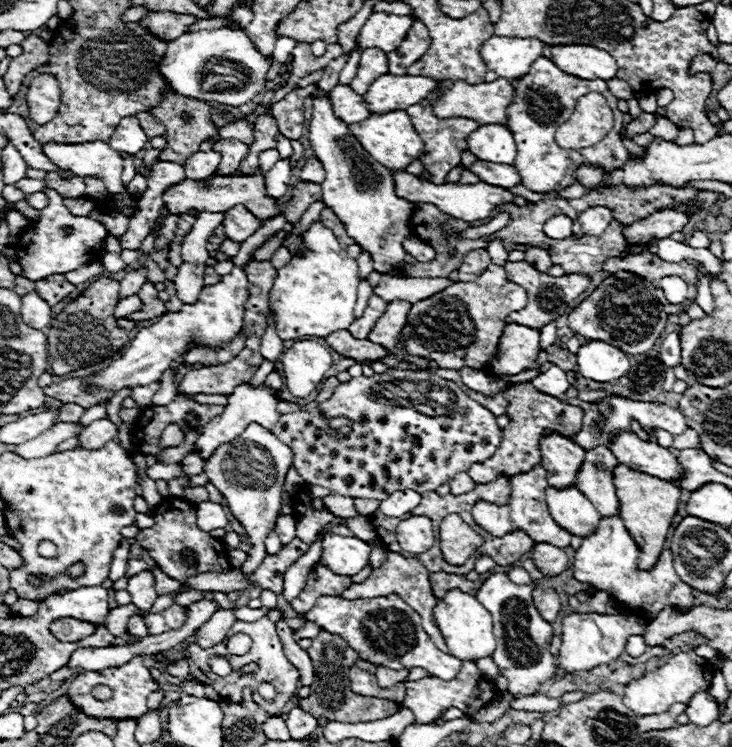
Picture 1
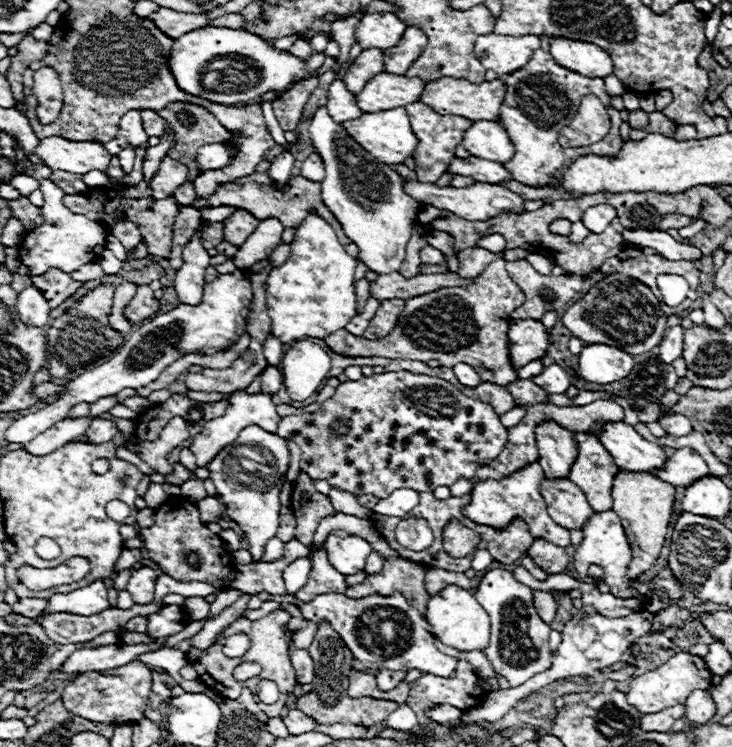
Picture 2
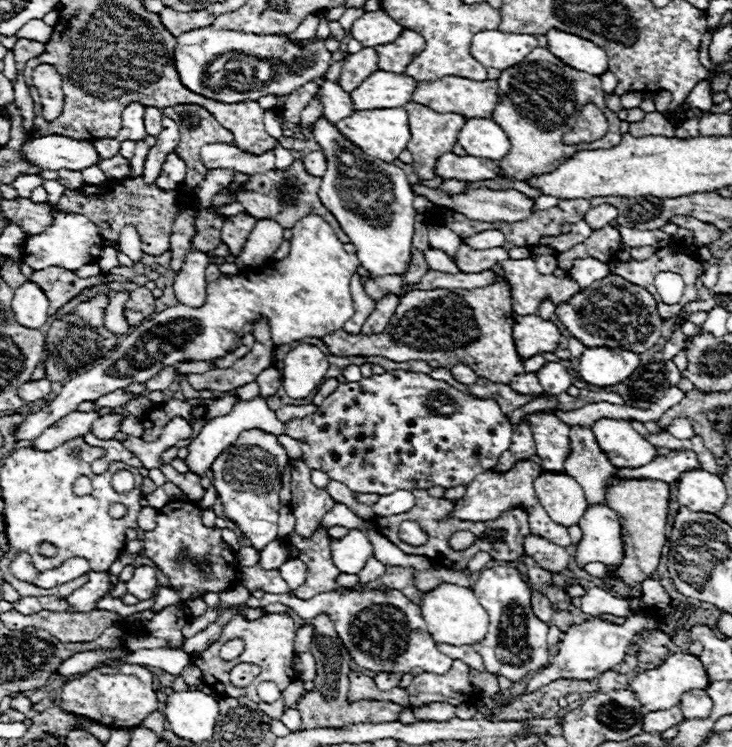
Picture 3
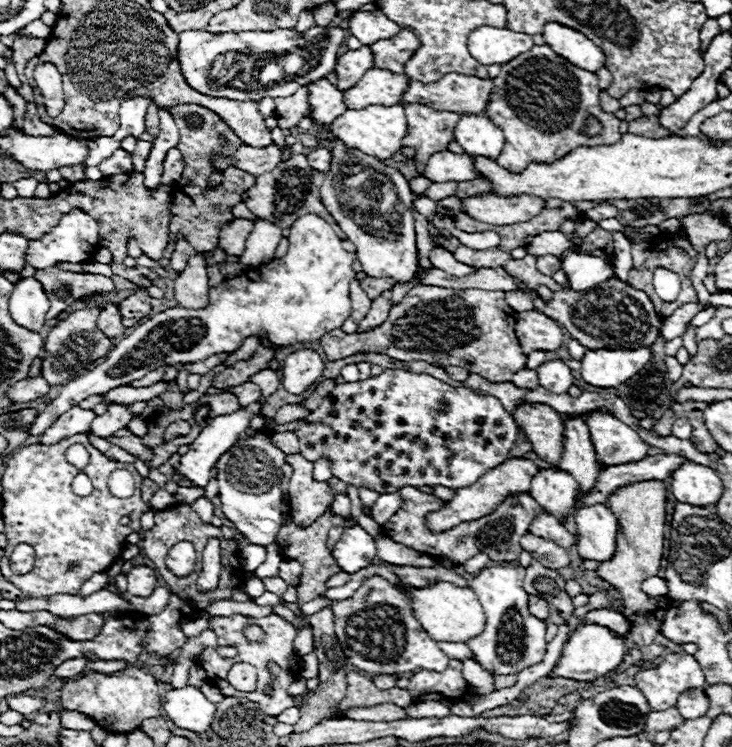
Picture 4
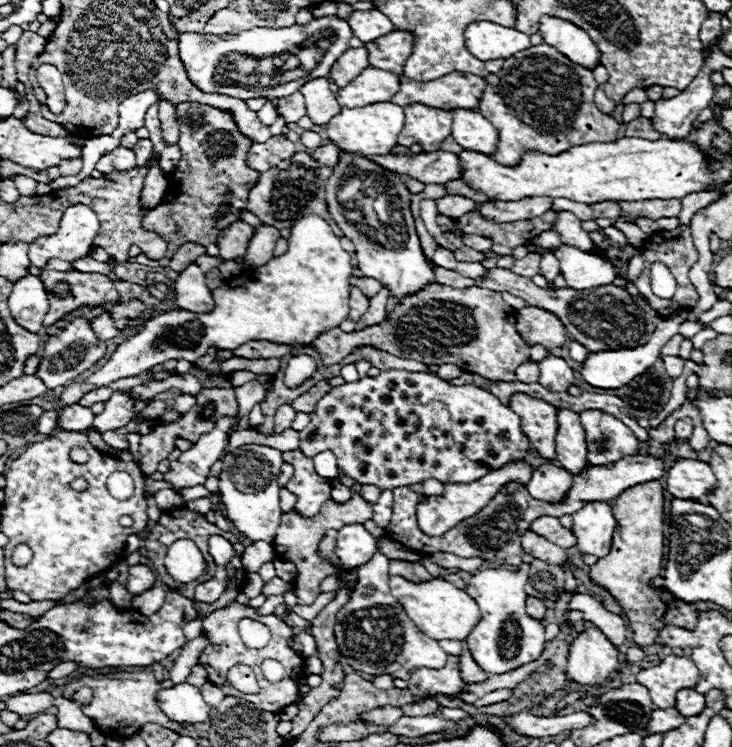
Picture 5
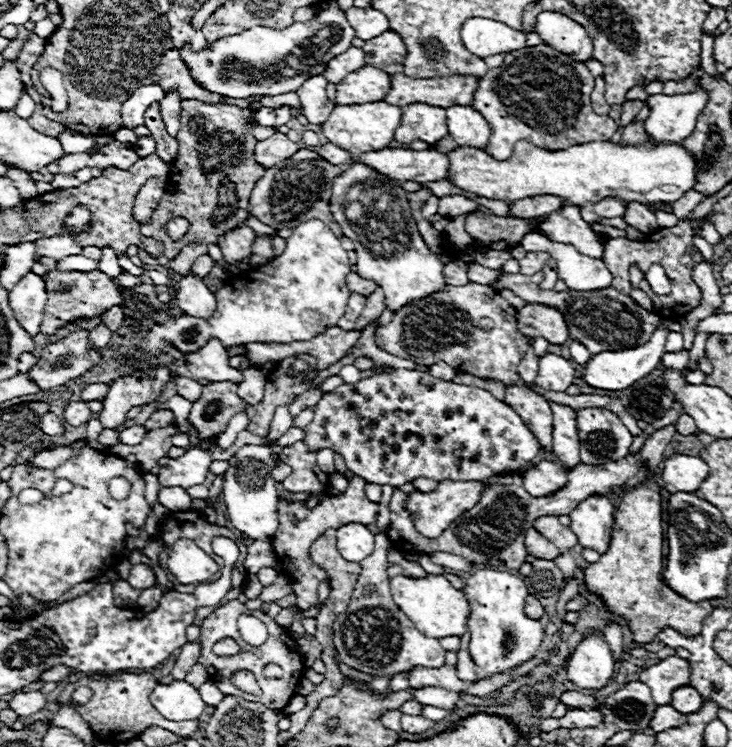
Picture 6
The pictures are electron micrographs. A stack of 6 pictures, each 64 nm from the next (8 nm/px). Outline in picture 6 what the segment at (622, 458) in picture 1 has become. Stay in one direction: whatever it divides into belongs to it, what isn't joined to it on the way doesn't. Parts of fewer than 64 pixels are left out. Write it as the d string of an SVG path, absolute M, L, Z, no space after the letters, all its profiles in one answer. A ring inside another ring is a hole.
M606 408L576 410L576 430L580 438L580 460L590 466L616 462L630 452L632 434L622 420Z

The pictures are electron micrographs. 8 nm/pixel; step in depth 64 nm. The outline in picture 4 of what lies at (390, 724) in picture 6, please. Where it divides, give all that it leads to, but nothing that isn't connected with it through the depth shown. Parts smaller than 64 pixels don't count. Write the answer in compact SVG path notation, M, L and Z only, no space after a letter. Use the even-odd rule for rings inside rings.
M384 704L384 706L374 706L374 708L352 708L346 712L344 718L368 720L368 722L392 722L392 720L400 720L404 716L406 716L404 708Z

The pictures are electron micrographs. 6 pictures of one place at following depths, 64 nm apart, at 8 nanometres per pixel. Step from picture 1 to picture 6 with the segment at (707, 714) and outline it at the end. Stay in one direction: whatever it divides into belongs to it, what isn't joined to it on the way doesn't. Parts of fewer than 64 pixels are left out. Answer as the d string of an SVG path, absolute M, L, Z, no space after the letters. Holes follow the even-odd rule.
M684 686L684 688L676 688L672 692L672 706L682 712L682 714L692 714L698 712L702 708L704 700L702 696L696 692L696 688L692 686Z

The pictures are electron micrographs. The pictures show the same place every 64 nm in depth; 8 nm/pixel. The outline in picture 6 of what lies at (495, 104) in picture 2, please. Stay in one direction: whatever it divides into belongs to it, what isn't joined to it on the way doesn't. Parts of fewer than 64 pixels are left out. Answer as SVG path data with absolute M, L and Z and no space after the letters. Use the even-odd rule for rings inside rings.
M390 74L390 90L386 94L388 104L404 106L412 102L424 102L438 108L450 108L452 104L472 104L472 94L478 86L476 76L448 76L448 78L410 78L404 74Z

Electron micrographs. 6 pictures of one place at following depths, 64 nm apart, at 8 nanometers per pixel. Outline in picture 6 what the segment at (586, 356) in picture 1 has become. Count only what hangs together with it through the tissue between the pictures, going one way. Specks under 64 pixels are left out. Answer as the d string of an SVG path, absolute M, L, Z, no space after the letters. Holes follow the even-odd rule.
M656 328L652 334L652 340L648 340L646 344L642 344L640 348L630 348L630 350L618 350L618 352L600 352L596 356L590 358L590 362L584 368L584 382L592 388L600 388L600 390L624 390L628 386L632 386L636 380L648 376L660 362L664 352L664 344L666 344L666 336L668 330L664 328Z

